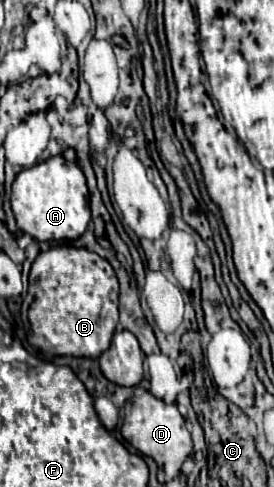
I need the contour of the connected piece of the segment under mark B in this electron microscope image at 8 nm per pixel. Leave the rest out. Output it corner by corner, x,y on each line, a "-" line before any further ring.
57,245
45,253
39,253
31,265
29,273
29,293
21,307
21,319
31,347
51,353
51,355
71,355
99,359
103,351
109,349
115,327
119,323
119,281
113,267
101,259
97,253
87,249

